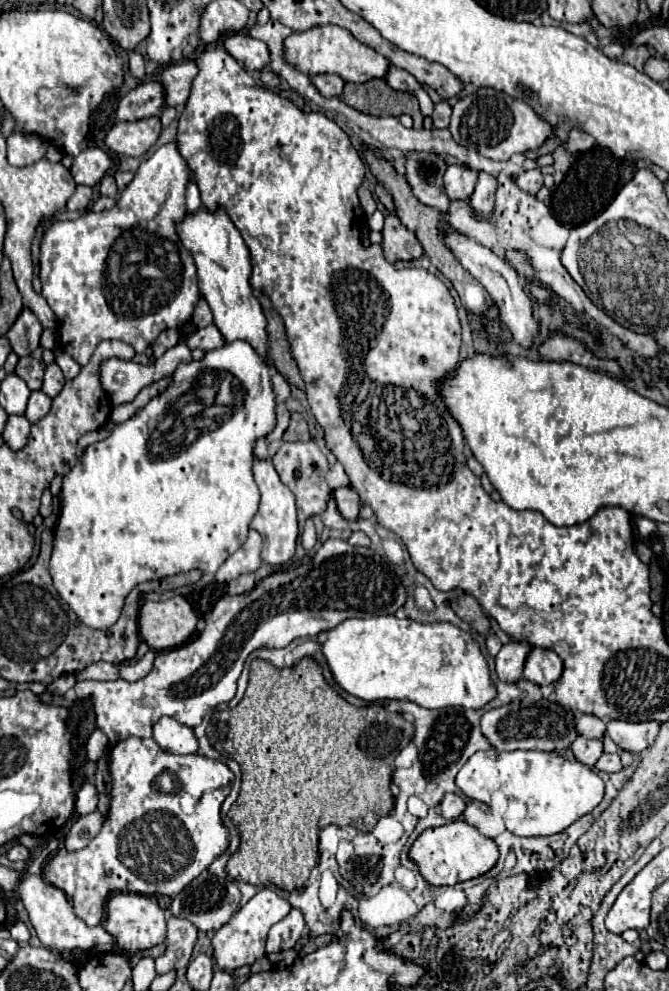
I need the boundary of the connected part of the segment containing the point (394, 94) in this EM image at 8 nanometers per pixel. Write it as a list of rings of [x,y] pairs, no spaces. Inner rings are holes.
[[[372,79],[366,83],[346,83],[340,99],[366,115],[392,115],[398,117],[402,113],[410,113],[414,119],[414,127],[422,129],[422,113],[418,107],[416,95],[402,93],[392,89],[384,79]]]

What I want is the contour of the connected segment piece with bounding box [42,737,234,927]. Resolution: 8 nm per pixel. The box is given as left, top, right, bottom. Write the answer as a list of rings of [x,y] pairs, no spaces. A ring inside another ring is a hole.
[[[128,737],[110,747],[108,769],[112,777],[112,801],[100,833],[84,849],[58,849],[42,869],[44,879],[66,893],[68,901],[72,901],[74,913],[90,927],[102,923],[104,903],[110,891],[142,895],[162,893],[174,897],[228,847],[228,831],[220,819],[220,805],[230,793],[230,781],[234,775],[224,763],[198,753],[174,755],[160,749],[154,739]],[[164,779],[168,779],[168,785],[162,785]]]

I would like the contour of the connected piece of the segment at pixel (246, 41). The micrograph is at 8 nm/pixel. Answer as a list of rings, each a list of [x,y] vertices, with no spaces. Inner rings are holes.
[[[240,33],[226,35],[222,39],[222,45],[248,71],[254,71],[254,69],[260,71],[270,61],[270,51],[268,51],[266,43],[262,43],[260,39],[254,39],[250,35],[240,35]]]

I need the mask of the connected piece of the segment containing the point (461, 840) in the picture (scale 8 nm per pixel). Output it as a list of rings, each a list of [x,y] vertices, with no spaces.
[[[456,819],[442,827],[430,827],[418,835],[408,851],[410,861],[414,861],[420,869],[420,875],[430,885],[454,885],[460,881],[468,881],[490,871],[498,861],[498,847],[492,839],[478,833],[476,827]]]

